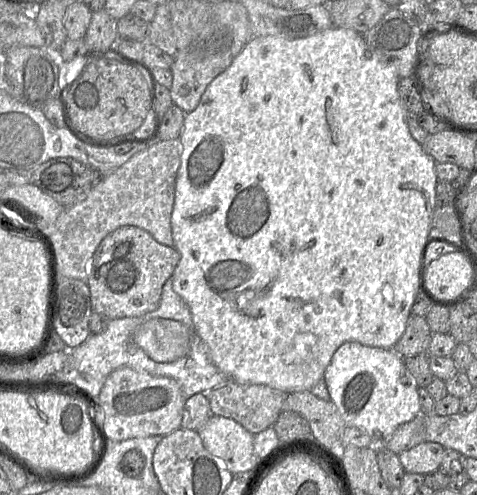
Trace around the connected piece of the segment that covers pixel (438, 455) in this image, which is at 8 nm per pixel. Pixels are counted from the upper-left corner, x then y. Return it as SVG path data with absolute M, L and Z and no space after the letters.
M423 441L399 455L399 460L406 473L426 475L441 469L445 448L436 443Z

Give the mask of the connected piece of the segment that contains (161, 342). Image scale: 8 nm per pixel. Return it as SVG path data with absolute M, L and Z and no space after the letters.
M170 278L162 288L160 303L156 310L139 317L109 320L105 331L100 334L91 334L84 343L69 349L64 367L48 383L76 383L93 396L98 397L109 374L122 366L174 379L179 384L185 398L190 398L197 393L207 396L207 393L214 388L232 381L210 359L204 343L195 330L190 311L174 292Z

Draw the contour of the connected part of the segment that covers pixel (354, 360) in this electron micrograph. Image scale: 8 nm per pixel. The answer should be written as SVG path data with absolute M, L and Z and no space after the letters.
M345 342L335 351L324 380L346 426L366 432L374 446L384 446L400 425L421 415L418 386L393 349Z

